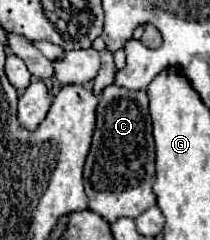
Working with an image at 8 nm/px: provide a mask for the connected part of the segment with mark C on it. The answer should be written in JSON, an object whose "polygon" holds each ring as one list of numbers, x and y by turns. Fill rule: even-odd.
{"polygon":[[109,85,103,89,101,101,97,105,93,143,83,171,83,185,89,197,89,209,99,213,107,223,113,223,121,217,135,219,145,209,155,205,155,195,151,189,153,183,155,183,155,141,153,141,153,125,149,115,147,91,129,91,117,85]]}

